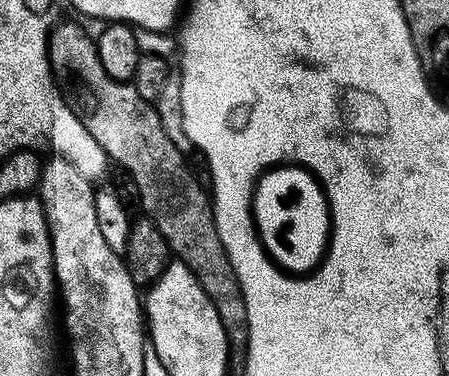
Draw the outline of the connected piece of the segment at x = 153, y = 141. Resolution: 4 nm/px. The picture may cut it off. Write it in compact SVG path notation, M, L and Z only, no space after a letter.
M78 24L53 25L50 33L50 69L66 103L84 122L88 134L100 142L107 157L112 158L134 179L145 215L164 234L171 253L192 270L200 286L209 289L210 279L233 277L234 267L220 242L214 210L208 192L199 184L184 153L160 126L157 107L140 98L133 83L114 80L100 66L98 45Z

